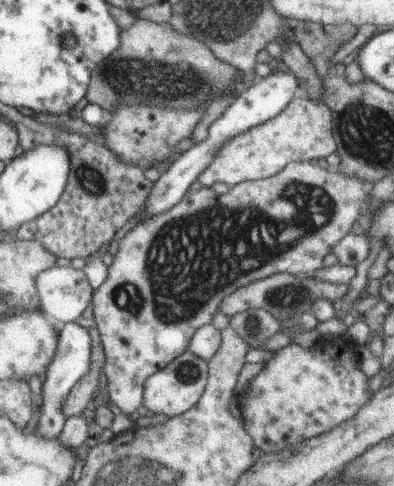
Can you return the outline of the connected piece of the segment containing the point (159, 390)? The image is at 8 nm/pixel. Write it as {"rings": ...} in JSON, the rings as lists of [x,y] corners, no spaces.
{"rings":[[[186,351],[173,359],[166,367],[155,371],[145,382],[142,411],[149,415],[164,414],[167,417],[182,415],[189,411],[205,394],[205,382],[209,378],[209,365],[194,353]]]}

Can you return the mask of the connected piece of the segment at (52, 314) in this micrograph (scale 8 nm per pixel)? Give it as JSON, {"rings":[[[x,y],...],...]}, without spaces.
{"rings":[[[68,266],[48,268],[38,275],[40,310],[56,325],[77,320],[92,302],[93,289],[82,270]]]}

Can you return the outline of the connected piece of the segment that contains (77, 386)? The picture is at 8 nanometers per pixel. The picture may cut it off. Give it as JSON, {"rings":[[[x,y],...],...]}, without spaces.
{"rings":[[[96,327],[87,328],[89,334],[89,342],[91,342],[91,359],[88,365],[88,371],[79,377],[79,379],[71,386],[67,397],[63,401],[63,416],[78,416],[85,413],[88,399],[91,398],[92,391],[98,384],[99,374],[104,365],[103,349],[101,346],[99,333]]]}

